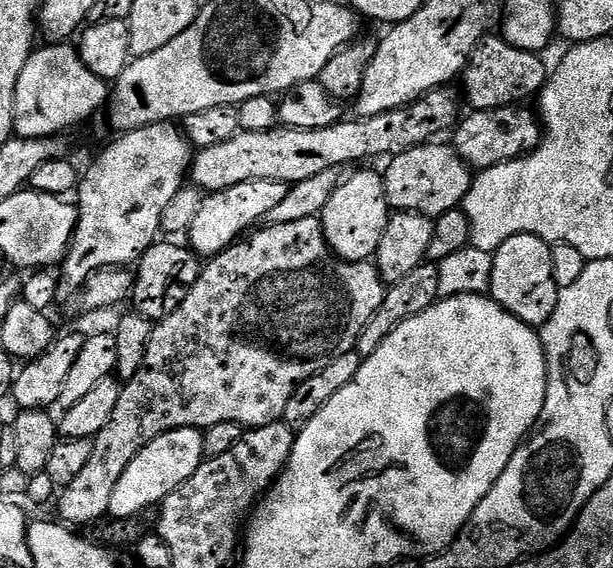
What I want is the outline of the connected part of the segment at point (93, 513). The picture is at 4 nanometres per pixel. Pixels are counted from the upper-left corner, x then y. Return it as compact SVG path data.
M320 218L269 223L254 230L248 237L242 238L227 250L212 256L202 266L200 277L195 281L191 293L187 293L187 301L183 301L183 305L179 305L179 309L175 309L175 313L171 313L154 326L151 341L147 345L147 357L143 357L143 365L139 369L139 373L135 373L135 377L122 386L119 405L115 405L115 413L111 413L111 421L93 440L91 457L87 460L87 466L80 471L79 477L75 477L75 481L71 481L71 485L67 485L60 492L59 498L56 500L55 508L57 507L58 513L61 514L58 515L60 522L66 525L77 525L73 523L93 525L106 518L109 515L111 493L115 489L119 477L123 477L123 469L127 469L127 465L131 465L133 458L148 443L155 441L155 437L159 437L163 433L188 427L204 429L211 425L223 425L224 423L238 423L243 429L252 429L284 420L287 401L291 401L291 393L295 393L295 389L299 389L299 385L303 385L303 381L307 381L307 377L315 377L315 373L319 373L319 369L327 369L327 365L331 365L331 361L335 361L335 357L343 357L343 353L356 348L363 329L367 329L371 317L375 317L379 305L383 305L386 290L387 284L382 281L381 275L372 262L348 263L345 259L337 258L337 254L329 247L329 242L325 239Z

